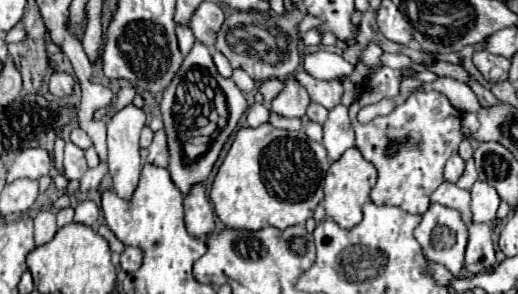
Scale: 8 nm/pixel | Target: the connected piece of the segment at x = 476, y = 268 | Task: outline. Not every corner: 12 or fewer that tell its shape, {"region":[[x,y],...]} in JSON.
{"region":[[471,224],[465,264],[483,274],[497,264],[491,224]]}

